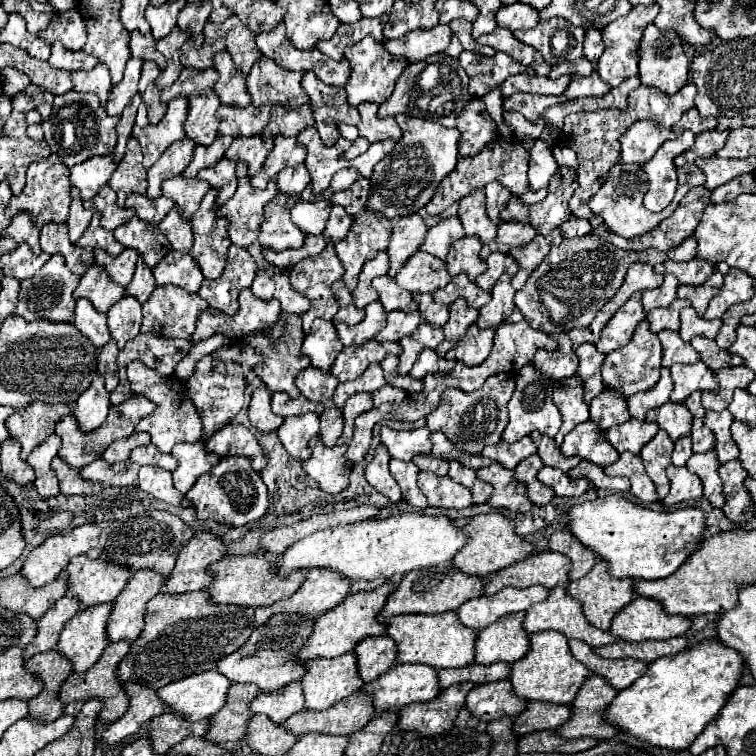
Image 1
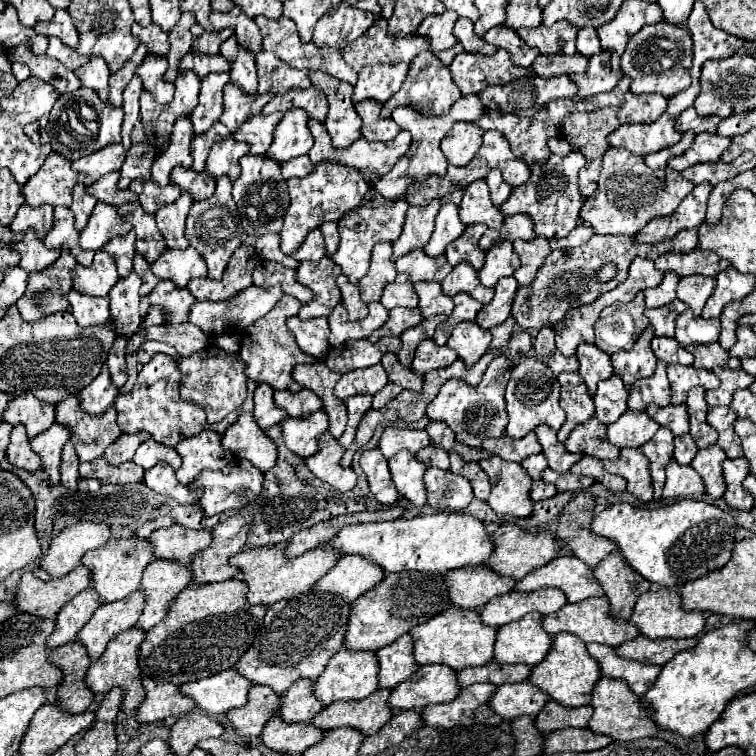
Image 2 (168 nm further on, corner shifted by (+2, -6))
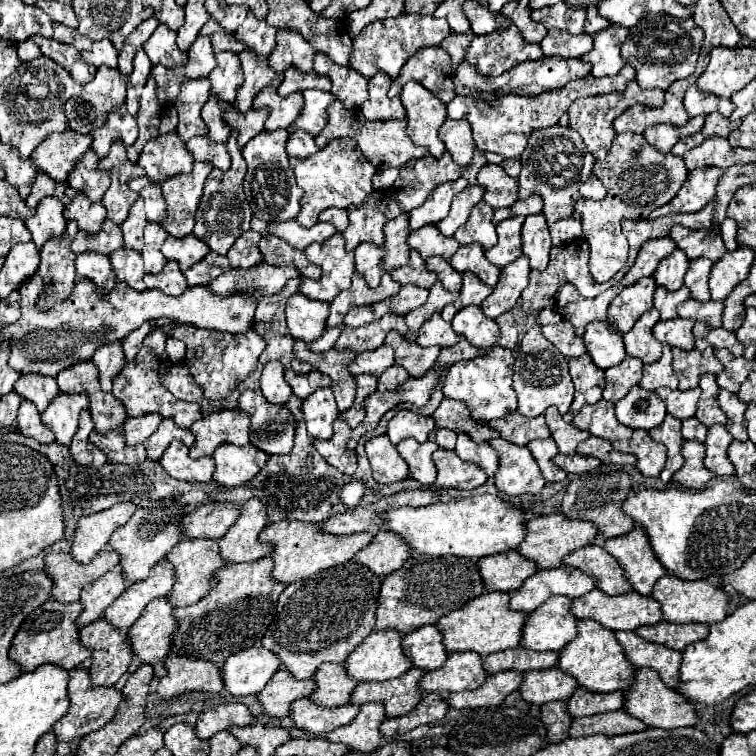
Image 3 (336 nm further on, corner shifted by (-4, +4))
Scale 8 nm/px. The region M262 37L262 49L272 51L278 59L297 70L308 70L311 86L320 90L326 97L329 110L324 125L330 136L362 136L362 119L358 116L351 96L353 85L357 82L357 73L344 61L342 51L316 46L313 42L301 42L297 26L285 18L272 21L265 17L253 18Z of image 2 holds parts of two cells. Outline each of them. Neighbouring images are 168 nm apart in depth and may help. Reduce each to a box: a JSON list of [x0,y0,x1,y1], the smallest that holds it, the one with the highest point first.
[[253,15,357,85],[309,70,362,136]]

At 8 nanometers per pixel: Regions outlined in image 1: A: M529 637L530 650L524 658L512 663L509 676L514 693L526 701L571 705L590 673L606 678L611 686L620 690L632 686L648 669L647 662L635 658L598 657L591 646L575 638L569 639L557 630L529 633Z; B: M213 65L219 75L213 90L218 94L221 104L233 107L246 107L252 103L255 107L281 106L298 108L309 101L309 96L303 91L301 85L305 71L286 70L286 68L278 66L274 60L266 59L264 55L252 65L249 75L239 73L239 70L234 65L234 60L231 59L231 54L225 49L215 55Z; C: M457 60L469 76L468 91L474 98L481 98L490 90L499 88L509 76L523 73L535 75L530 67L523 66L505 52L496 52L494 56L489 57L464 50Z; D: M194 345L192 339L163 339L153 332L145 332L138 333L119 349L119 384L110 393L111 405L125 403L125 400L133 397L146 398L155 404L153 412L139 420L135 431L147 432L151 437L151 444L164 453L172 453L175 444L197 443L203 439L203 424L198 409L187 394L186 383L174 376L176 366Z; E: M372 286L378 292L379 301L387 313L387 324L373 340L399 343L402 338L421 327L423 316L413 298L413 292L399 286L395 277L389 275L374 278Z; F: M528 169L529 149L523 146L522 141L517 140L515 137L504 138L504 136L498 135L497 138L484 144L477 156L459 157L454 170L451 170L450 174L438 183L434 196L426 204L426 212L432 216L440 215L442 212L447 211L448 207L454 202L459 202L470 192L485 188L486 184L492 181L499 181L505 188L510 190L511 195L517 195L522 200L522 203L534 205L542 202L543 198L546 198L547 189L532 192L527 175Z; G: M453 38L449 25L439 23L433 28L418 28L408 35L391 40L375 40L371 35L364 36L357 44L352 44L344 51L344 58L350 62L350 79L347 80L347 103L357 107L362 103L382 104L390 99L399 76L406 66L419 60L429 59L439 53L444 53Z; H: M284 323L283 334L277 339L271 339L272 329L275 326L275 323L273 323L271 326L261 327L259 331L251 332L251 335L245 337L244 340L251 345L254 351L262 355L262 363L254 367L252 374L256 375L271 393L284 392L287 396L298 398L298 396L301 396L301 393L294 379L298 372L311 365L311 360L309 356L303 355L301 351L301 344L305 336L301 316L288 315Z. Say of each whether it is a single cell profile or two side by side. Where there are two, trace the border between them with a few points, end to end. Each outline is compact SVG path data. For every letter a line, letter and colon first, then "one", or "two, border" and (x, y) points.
A: two, border (569, 639), (567, 644), (570, 652), (591, 672)
B: two, border (247, 75), (246, 89), (249, 92), (251, 102)
C: one
D: two, border (173, 376), (159, 374), (142, 361), (135, 359), (126, 367), (126, 376), (133, 396)
E: two, border (418, 310), (391, 310), (387, 313)
F: one
G: two, border (383, 41), (383, 47), (394, 58), (403, 58), (407, 63)
H: one

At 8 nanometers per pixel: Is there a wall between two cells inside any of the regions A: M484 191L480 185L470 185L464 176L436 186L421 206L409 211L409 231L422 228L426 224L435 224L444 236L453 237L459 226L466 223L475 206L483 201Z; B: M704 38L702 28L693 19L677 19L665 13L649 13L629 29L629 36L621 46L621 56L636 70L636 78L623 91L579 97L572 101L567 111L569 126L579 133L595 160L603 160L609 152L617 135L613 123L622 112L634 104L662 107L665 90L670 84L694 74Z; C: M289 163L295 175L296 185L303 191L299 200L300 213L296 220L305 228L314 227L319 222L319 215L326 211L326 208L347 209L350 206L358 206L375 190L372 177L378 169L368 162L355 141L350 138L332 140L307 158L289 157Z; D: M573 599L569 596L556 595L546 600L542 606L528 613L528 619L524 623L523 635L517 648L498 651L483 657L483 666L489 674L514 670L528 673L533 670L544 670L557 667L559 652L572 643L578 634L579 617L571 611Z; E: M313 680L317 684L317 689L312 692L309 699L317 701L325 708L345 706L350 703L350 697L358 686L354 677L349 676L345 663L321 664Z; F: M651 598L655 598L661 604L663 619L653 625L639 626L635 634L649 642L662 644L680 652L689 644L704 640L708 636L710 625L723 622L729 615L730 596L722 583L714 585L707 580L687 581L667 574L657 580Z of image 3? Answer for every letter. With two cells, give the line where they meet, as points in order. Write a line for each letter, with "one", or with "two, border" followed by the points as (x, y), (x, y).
A: two, border (471, 185), (460, 191), (451, 200), (447, 214), (436, 224)
B: two, border (635, 79), (642, 88), (659, 88), (664, 91)
C: one
D: two, border (519, 645), (537, 650), (550, 649), (558, 653)
E: one
F: two, border (663, 619), (677, 622), (703, 622), (709, 625)

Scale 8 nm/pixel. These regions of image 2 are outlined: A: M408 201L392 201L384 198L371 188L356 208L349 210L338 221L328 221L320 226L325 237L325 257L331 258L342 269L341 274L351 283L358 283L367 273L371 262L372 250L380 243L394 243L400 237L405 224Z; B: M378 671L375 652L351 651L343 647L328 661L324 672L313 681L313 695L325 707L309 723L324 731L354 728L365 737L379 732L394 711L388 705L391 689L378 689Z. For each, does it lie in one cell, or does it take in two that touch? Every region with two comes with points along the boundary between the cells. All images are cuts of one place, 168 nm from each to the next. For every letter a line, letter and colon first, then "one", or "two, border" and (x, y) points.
A: two, border (337, 221), (339, 244), (331, 257)
B: two, border (377, 689), (359, 699), (333, 701), (325, 706)

